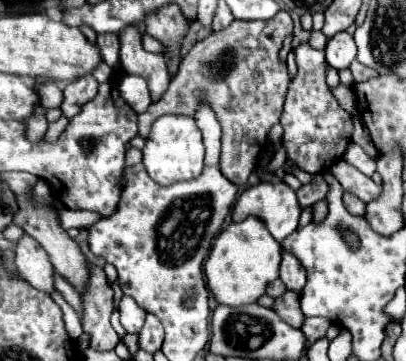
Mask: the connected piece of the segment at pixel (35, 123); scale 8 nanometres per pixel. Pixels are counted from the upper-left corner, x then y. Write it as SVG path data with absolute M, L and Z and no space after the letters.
M45 108L43 110L35 110L35 114L31 116L31 120L25 122L25 126L27 126L27 136L33 142L37 142L39 138L43 138L45 132L47 132L47 126L49 126L49 122L45 120Z

